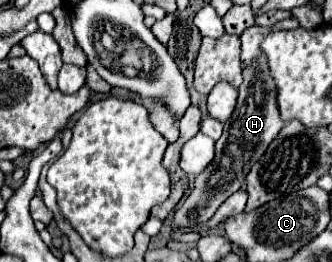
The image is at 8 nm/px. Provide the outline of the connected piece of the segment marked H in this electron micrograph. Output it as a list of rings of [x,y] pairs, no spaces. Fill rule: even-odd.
[[[290,17],[274,27],[250,27],[242,33],[242,73],[244,81],[240,85],[238,105],[230,119],[224,123],[224,135],[216,141],[216,155],[210,165],[194,179],[194,187],[186,197],[184,205],[174,213],[172,229],[180,227],[198,227],[212,219],[216,209],[236,191],[242,189],[250,167],[262,157],[262,153],[272,143],[274,135],[280,133],[284,121],[280,119],[280,111],[276,111],[276,85],[272,85],[272,75],[268,75],[268,67],[264,63],[264,55],[260,55],[260,39],[274,29],[296,29],[300,27],[298,19]]]

